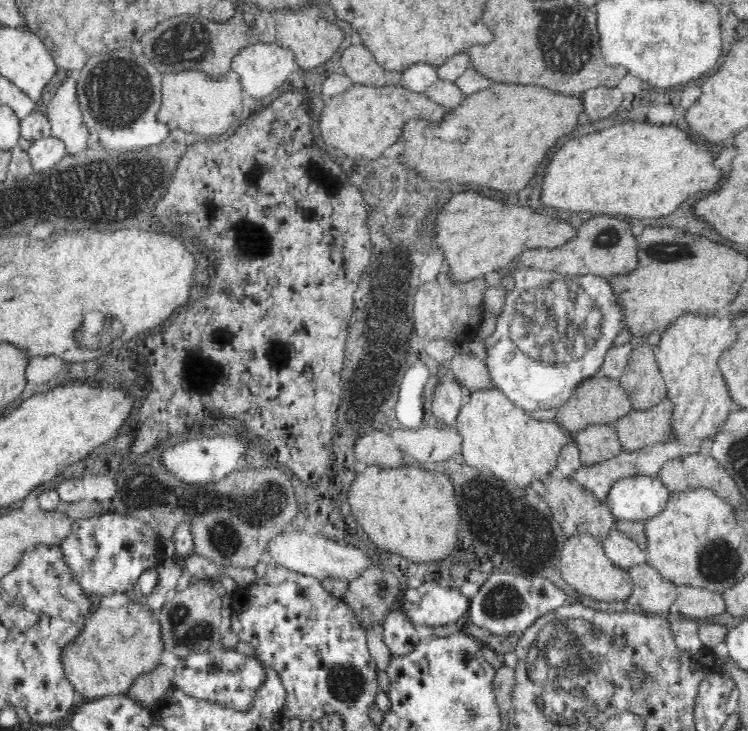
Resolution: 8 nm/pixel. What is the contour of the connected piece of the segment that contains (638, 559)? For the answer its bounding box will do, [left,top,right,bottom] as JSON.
[603,530,647,569]

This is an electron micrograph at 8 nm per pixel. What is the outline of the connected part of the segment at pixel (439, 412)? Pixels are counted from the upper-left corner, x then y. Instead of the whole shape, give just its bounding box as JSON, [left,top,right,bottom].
[432,370,467,427]

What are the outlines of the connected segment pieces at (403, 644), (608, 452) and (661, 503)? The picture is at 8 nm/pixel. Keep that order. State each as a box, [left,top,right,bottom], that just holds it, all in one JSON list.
[[380,599,419,654],[573,423,623,463],[606,473,671,521]]

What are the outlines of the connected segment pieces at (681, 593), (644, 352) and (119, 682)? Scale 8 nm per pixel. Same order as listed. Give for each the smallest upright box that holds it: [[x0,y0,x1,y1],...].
[[674,585,727,622],[620,343,667,409],[64,596,166,700]]

